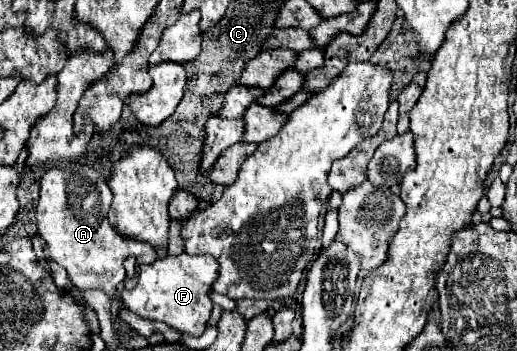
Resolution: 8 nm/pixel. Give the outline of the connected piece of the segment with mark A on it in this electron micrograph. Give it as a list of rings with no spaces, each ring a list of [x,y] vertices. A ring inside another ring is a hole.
[[[71,161],[65,167],[47,169],[39,183],[41,189],[35,217],[39,235],[45,241],[45,257],[65,267],[77,289],[101,289],[113,297],[117,285],[125,279],[123,261],[127,255],[135,255],[139,265],[157,259],[151,245],[123,237],[109,225],[107,211],[111,207],[113,193],[99,171]]]

